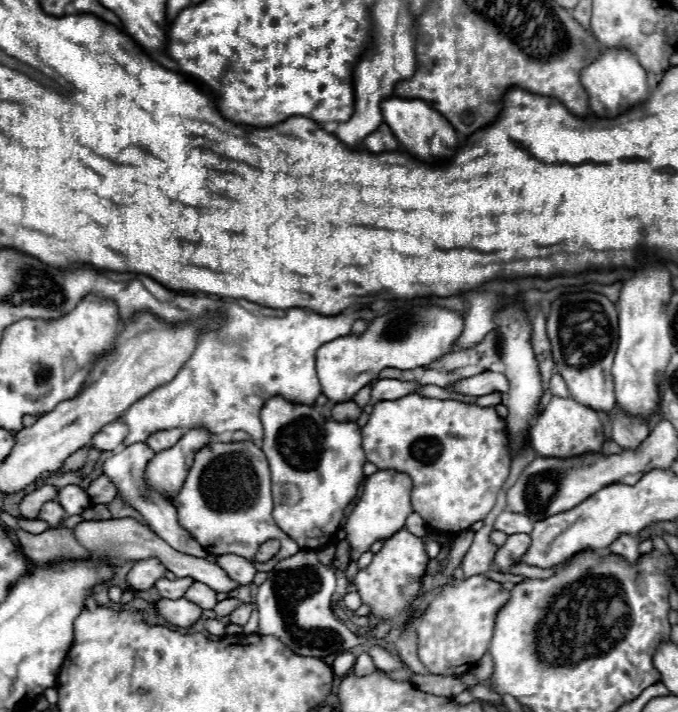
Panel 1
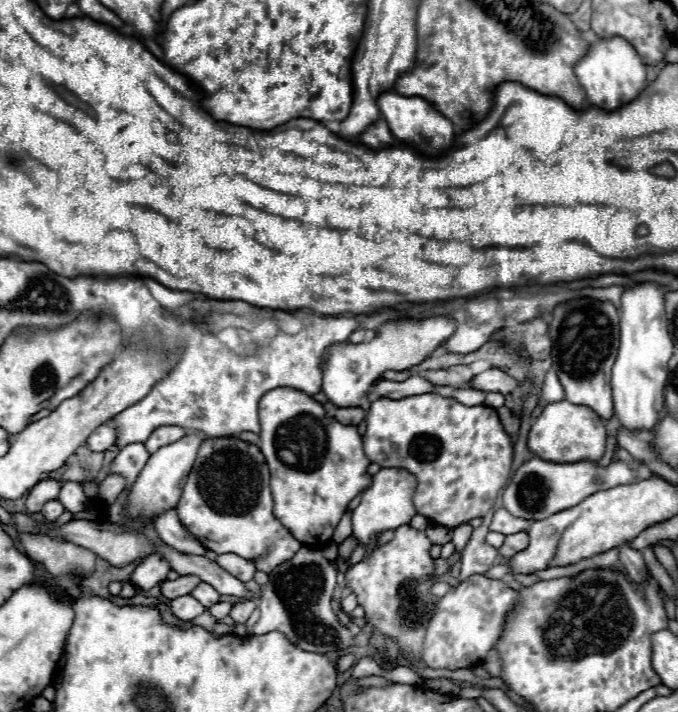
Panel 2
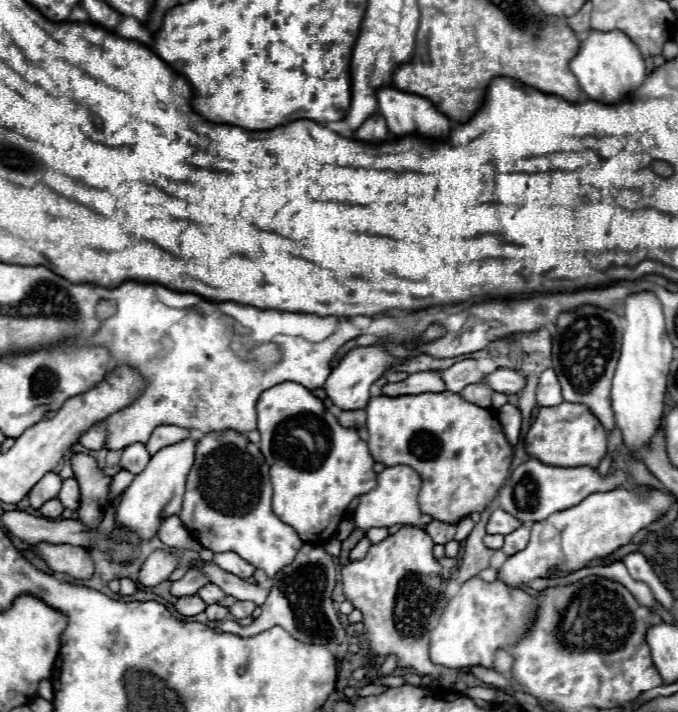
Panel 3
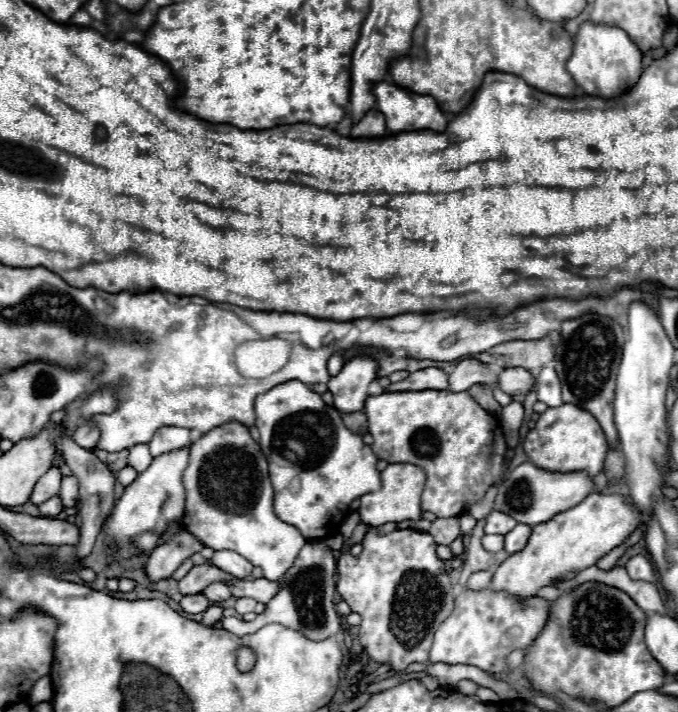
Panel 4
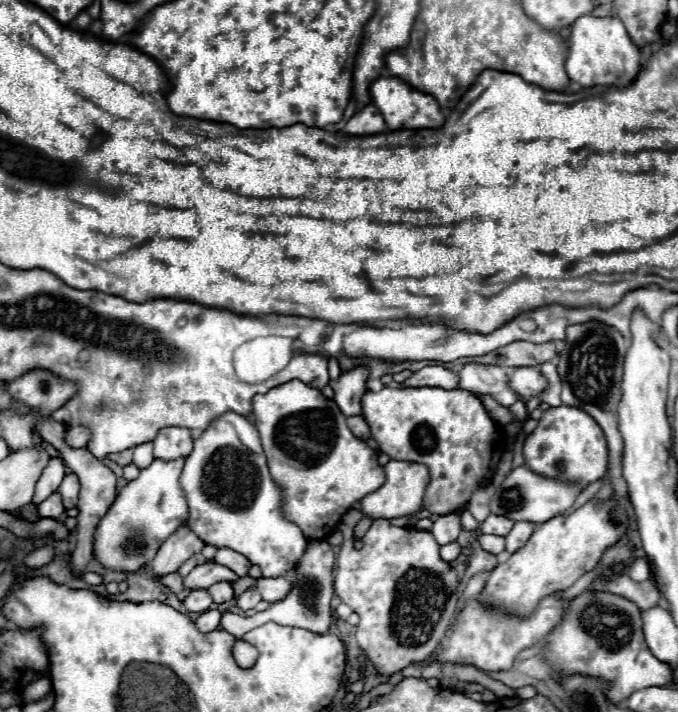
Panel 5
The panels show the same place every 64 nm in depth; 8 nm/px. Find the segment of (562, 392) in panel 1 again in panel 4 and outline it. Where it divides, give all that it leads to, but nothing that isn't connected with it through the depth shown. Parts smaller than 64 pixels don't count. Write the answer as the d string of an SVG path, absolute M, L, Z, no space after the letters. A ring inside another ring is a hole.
M544 366L542 372L538 374L538 388L536 388L538 400L544 402L546 406L554 408L562 404L560 396L560 378L552 366Z

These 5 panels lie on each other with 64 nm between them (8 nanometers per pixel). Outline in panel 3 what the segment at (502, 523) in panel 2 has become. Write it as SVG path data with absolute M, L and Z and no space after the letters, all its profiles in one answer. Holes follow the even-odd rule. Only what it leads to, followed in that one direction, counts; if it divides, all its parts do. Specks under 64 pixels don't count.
M494 510L490 514L490 522L486 526L486 532L488 534L510 534L510 530L516 530L518 526L522 526L520 520L516 520L514 516L510 516L508 512L504 510Z

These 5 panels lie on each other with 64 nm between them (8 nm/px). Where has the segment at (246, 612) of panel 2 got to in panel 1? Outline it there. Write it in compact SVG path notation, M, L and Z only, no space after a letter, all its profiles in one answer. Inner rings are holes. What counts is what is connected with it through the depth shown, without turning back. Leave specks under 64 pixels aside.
M252 602L238 606L238 608L232 610L232 614L230 614L230 622L232 622L232 624L238 624L238 626L244 626L244 624L248 622L252 610L254 610L254 604L252 604Z

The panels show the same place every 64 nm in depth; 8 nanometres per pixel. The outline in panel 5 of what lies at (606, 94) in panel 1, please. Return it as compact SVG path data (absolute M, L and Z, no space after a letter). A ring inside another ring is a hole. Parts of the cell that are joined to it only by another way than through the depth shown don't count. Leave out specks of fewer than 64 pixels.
M584 14L576 18L570 26L566 74L570 80L578 82L582 88L592 86L628 86L640 70L640 50L628 36L626 28L618 18L596 18Z

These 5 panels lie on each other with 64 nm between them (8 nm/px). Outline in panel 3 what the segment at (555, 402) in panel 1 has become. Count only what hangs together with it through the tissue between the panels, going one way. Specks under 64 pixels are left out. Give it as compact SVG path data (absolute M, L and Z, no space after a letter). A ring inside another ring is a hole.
M562 402L558 406L540 408L536 422L526 434L524 448L526 452L548 466L560 466L560 468L576 468L576 466L590 466L598 468L600 460L606 456L606 430L594 418L586 406L574 406L570 402Z

